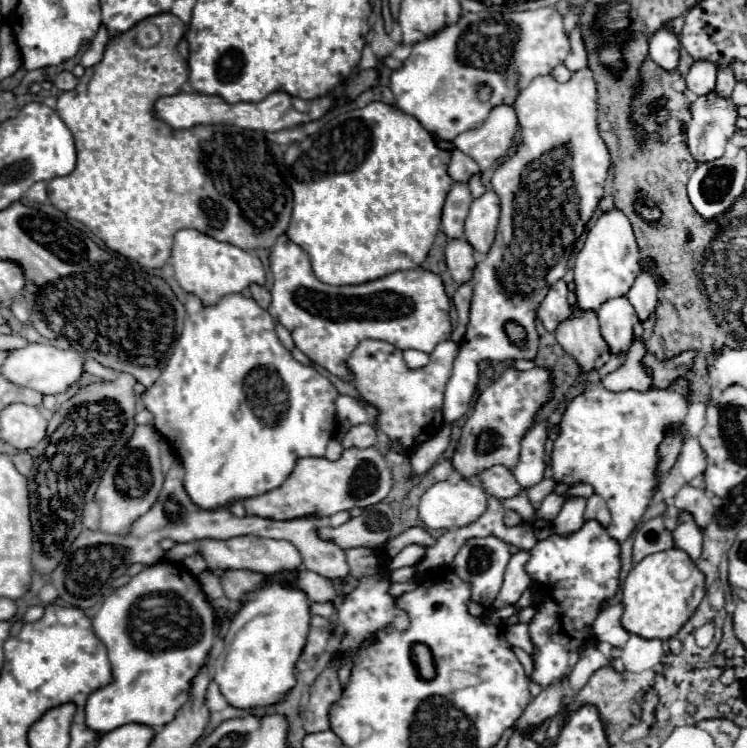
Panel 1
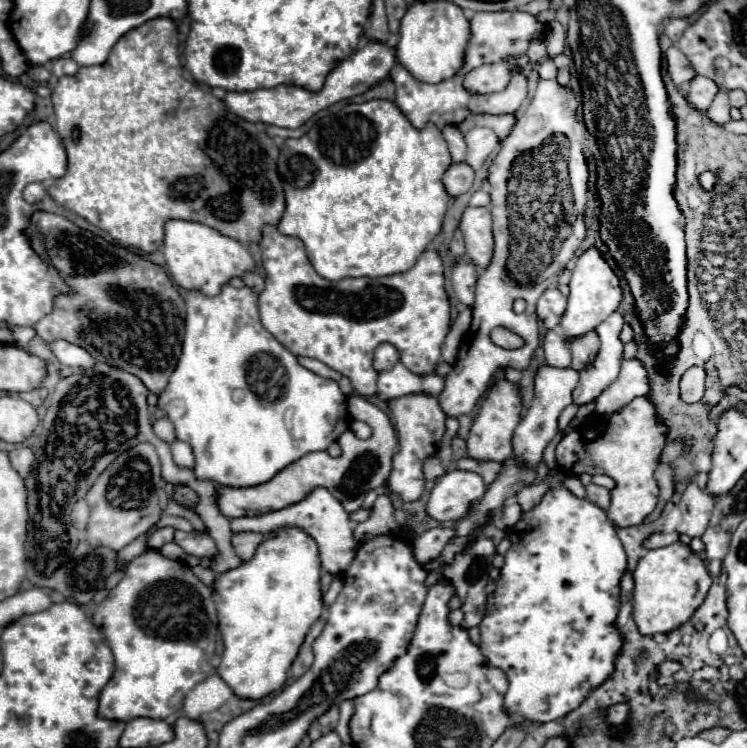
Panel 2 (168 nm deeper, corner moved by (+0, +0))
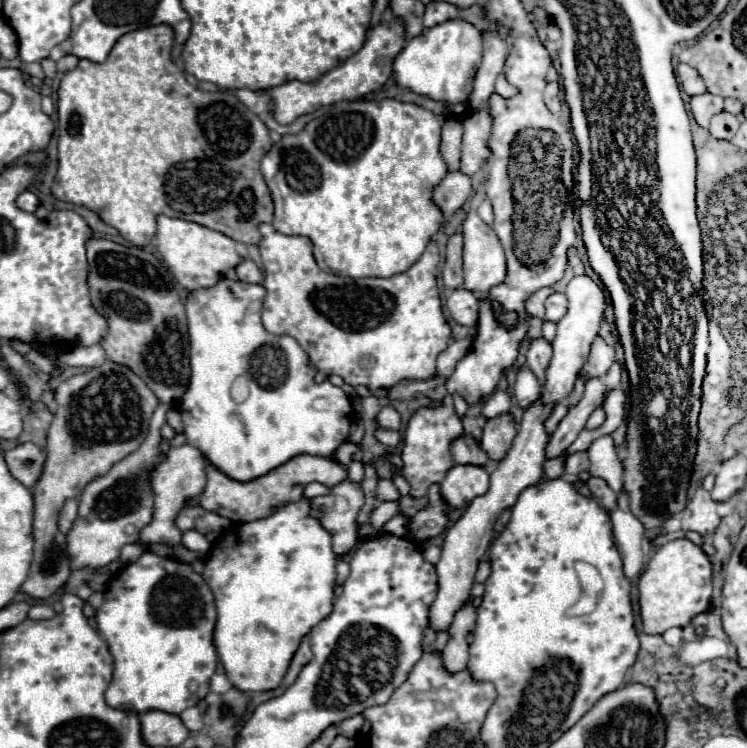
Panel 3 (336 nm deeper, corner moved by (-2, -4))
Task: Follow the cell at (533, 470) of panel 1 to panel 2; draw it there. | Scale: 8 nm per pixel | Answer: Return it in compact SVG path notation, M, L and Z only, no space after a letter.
M540 365L534 379L534 399L528 413L522 417L520 425L514 431L514 455L520 459L520 463L536 467L542 461L542 453L546 445L554 439L558 431L558 417L564 411L566 405L572 403L572 391L578 383L578 371L572 367L558 369L552 365Z

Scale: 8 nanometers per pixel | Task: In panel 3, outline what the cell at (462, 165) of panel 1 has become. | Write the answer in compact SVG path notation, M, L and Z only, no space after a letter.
M452 171L444 177L444 181L436 187L434 201L444 211L444 215L452 215L458 211L472 193L472 181L462 171Z

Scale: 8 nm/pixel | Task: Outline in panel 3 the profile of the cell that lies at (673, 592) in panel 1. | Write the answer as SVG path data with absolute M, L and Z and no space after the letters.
M676 539L662 545L646 565L638 581L640 615L644 633L660 635L670 627L686 627L696 615L704 613L712 595L712 565L706 553L688 539Z

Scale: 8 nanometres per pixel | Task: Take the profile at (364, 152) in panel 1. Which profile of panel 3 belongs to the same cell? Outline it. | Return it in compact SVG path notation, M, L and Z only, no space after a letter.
M396 99L336 103L328 115L310 121L298 135L284 135L264 157L262 173L274 197L274 207L276 207L274 221L272 221L274 229L284 235L308 237L314 245L314 259L318 267L332 275L362 279L362 277L392 277L392 275L404 273L416 263L416 259L426 249L432 235L438 233L444 221L442 209L432 199L436 185L440 185L440 181L448 175L448 165L440 155L440 119L434 113L428 113L428 109L420 109L418 105L404 105L402 101L396 101Z

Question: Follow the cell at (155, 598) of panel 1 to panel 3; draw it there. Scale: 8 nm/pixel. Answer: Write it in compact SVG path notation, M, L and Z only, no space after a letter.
M144 551L138 561L126 565L112 579L104 603L96 613L96 623L98 633L104 637L114 657L114 677L106 689L106 701L114 709L132 711L138 715L146 711L180 715L184 709L206 697L210 677L218 665L212 639L216 627L216 607L206 581L188 569L192 569L188 563Z

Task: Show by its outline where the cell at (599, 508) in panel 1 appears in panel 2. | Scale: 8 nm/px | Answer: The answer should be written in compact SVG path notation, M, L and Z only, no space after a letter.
M590 483L590 485L586 485L586 497L592 503L596 503L600 509L608 509L608 505L610 505L610 491L606 487L598 487L598 485Z

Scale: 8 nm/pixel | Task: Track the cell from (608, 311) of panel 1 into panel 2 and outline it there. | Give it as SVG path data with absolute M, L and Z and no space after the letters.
M612 313L606 321L602 321L596 327L602 347L594 363L590 363L586 369L580 371L580 381L572 393L572 403L576 407L596 401L600 393L618 377L622 365L622 347L624 347L618 337L622 327L624 327L624 319L620 313Z

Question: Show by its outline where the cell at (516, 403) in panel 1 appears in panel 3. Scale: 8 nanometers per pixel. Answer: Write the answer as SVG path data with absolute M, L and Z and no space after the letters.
M498 415L494 419L488 419L484 425L480 447L486 451L486 455L494 461L500 461L508 449L512 447L512 441L516 437L516 423L512 415Z

